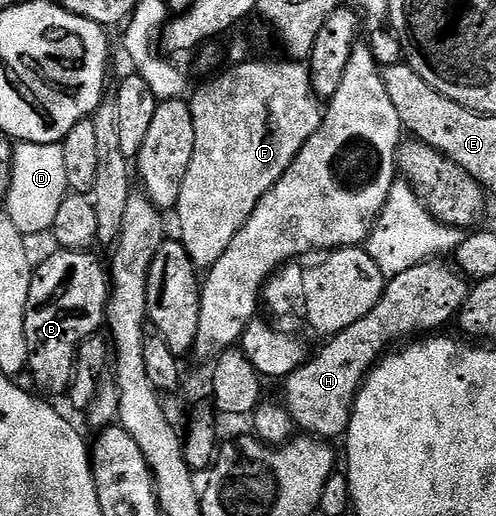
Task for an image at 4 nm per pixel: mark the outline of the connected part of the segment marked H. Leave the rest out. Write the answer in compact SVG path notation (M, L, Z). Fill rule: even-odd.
M444 259L423 261L418 267L410 267L410 271L402 271L402 275L387 278L382 299L378 299L378 307L370 315L362 315L358 323L350 323L350 327L329 336L317 353L315 350L302 367L286 378L282 401L297 430L317 439L343 438L348 432L356 394L376 362L393 347L417 335L443 330L440 328L459 314L470 285L455 264L446 262Z

